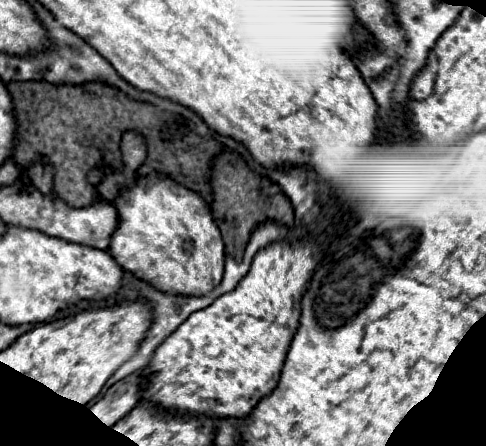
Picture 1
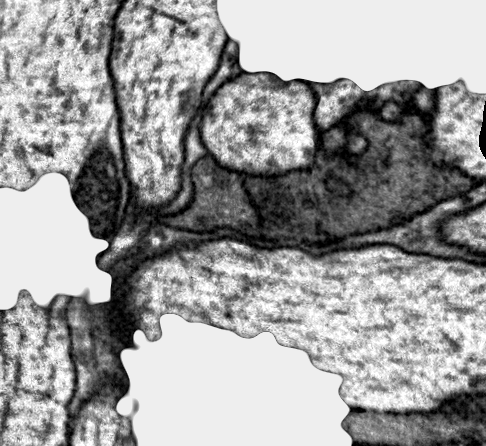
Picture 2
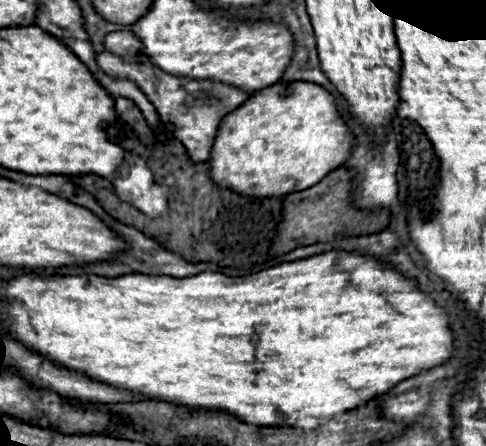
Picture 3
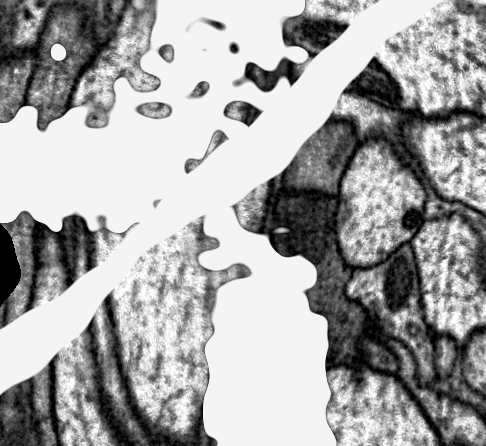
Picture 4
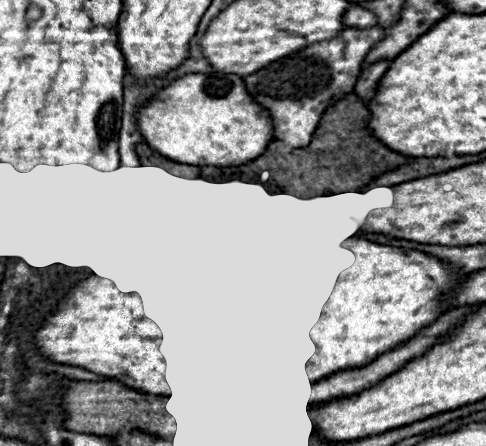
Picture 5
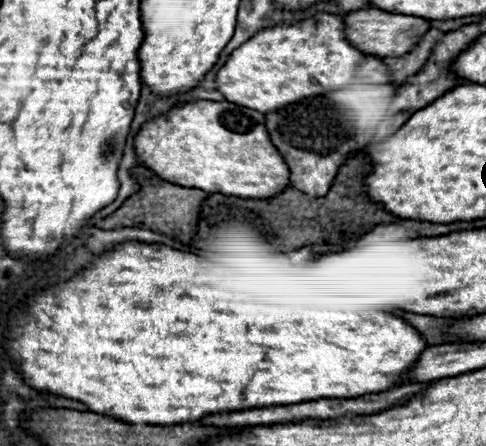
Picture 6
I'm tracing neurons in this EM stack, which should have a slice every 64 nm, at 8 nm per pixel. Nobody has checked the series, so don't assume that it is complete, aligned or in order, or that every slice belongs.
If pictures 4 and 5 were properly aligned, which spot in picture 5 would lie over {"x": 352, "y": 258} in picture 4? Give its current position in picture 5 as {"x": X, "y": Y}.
{"x": 269, "y": 143}

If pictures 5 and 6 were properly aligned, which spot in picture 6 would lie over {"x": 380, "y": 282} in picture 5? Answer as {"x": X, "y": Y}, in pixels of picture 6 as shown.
{"x": 364, "y": 338}

